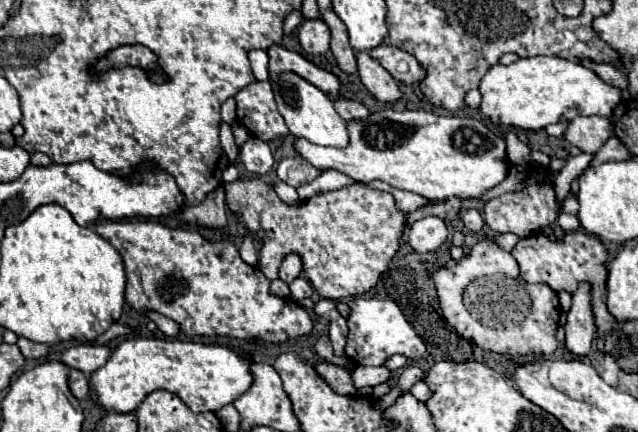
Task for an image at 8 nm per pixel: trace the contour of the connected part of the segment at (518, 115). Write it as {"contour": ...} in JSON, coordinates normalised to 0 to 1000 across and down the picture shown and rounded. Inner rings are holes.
{"contour":[[[826,132],[801,150],[773,150],[757,178],[754,257],[776,289],[810,299],[851,299],[861,285],[895,280],[904,266],[945,266],[958,271],[961,252],[973,238],[973,206],[948,192],[923,155],[908,141],[882,132]]]}

